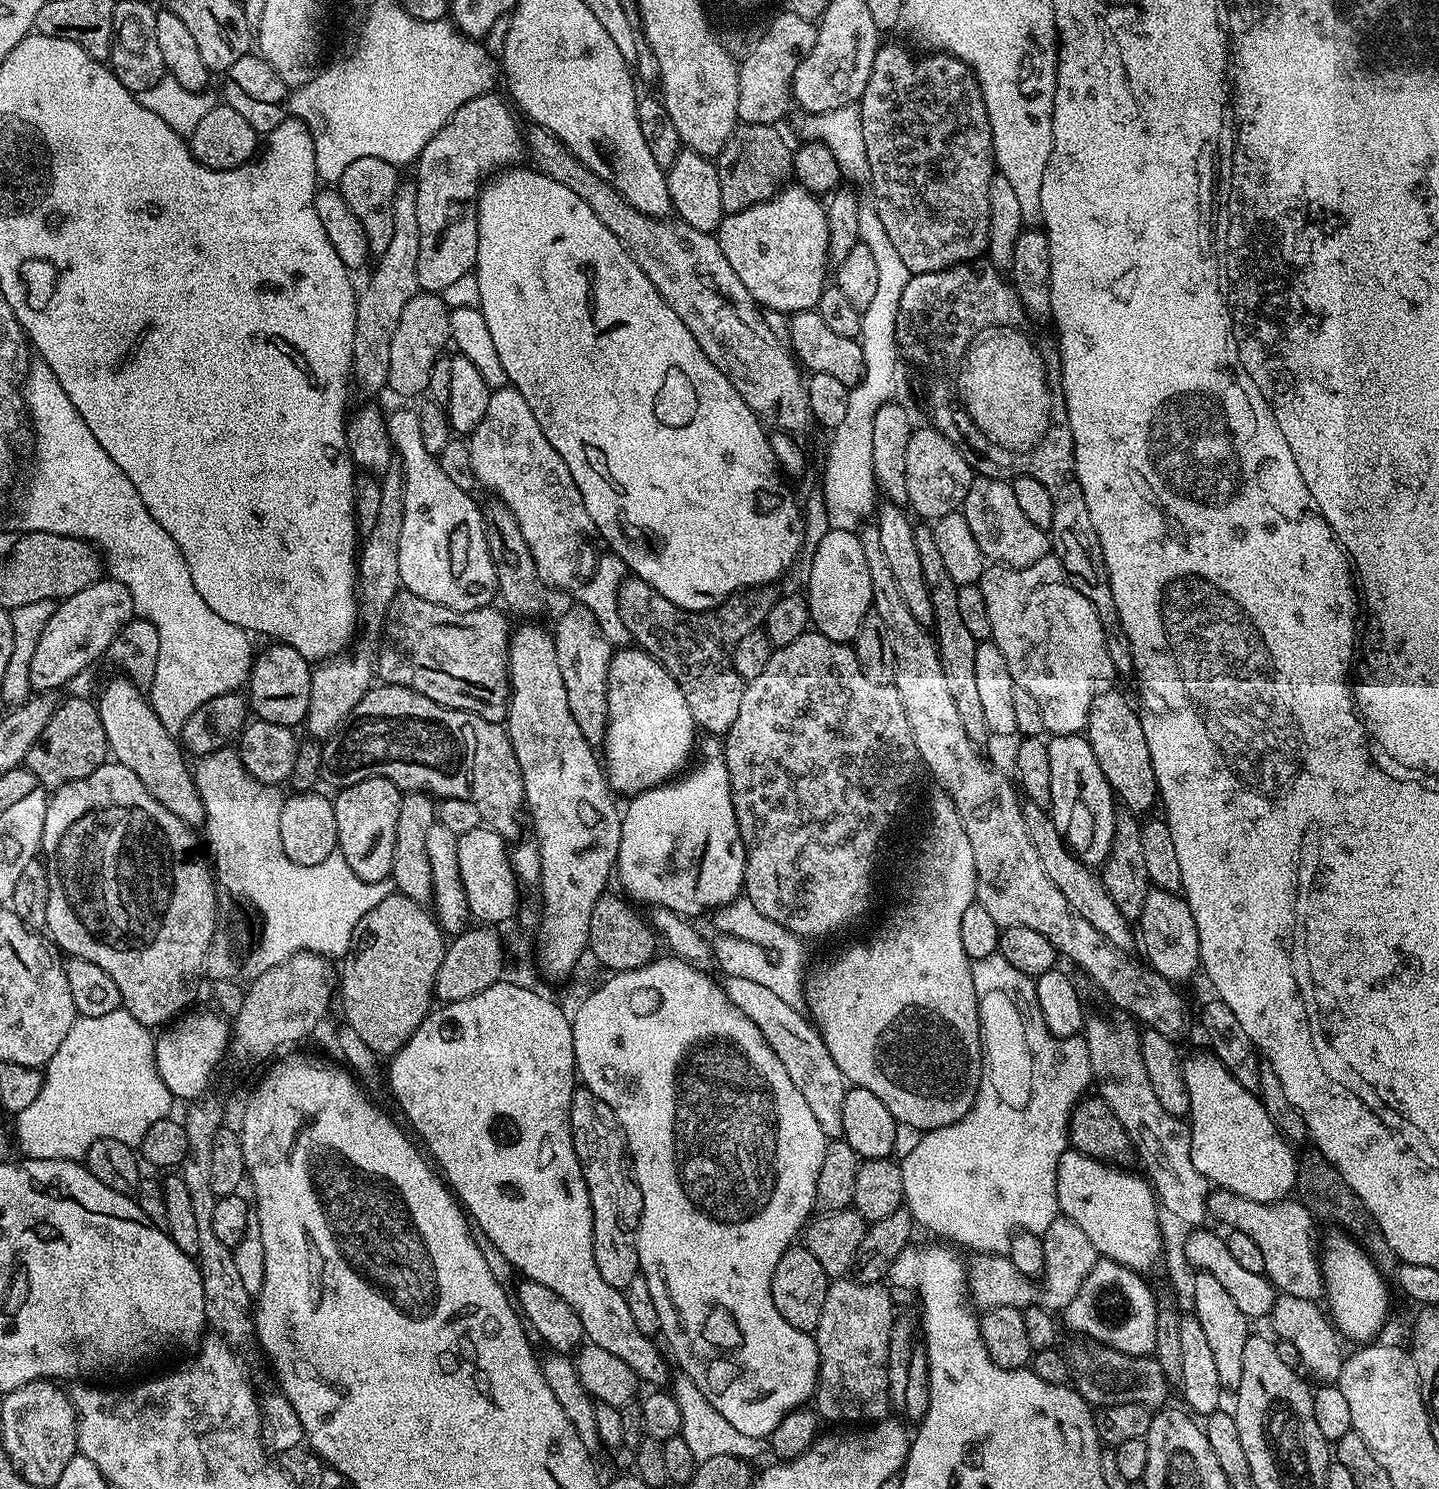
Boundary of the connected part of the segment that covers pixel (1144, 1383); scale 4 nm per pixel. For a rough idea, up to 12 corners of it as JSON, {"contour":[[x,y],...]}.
{"contour":[[1097,1340],[1066,1348],[1074,1387],[1093,1409],[1169,1403],[1152,1356]]}

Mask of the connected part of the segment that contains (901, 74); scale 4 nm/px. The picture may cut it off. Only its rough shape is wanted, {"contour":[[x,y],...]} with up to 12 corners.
{"contour":[[881,45],[860,95],[878,218],[909,273],[988,251],[980,85]]}

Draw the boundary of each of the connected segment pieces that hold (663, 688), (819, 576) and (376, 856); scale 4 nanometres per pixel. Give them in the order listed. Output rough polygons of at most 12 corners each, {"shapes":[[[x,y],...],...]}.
{"shapes":[[[639,646],[613,651],[602,760],[631,798],[689,767],[682,686]],[[828,530],[808,568],[815,631],[855,641],[873,611],[856,532]],[[402,789],[335,793],[338,850],[362,882],[392,875]]]}

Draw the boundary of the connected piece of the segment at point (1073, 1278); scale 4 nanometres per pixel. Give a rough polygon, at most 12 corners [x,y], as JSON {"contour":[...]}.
{"contour":[[1073,1220],[1042,1233],[1044,1289],[1007,1255],[976,1254],[968,1294],[980,1310],[1074,1302],[1097,1262]]}

